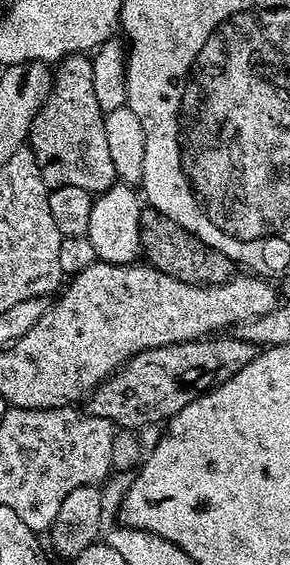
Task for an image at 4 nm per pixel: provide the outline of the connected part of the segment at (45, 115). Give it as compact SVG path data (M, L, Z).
M71 53L59 62L46 103L42 103L32 120L27 144L34 151L34 159L38 159L38 171L42 171L49 190L82 187L82 191L99 195L117 184L110 147L106 144L105 112L94 95L93 70L92 57L82 53Z

